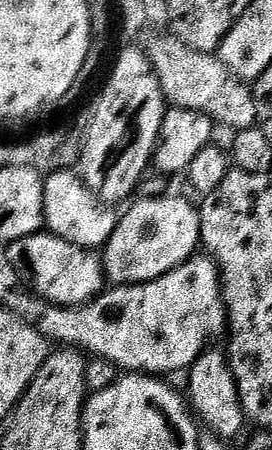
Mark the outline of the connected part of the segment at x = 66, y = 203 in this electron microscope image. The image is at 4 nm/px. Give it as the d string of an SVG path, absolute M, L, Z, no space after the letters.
M71 170L53 171L43 180L47 230L61 239L86 250L99 250L109 241L118 224L119 214L107 204L95 199L81 178Z

